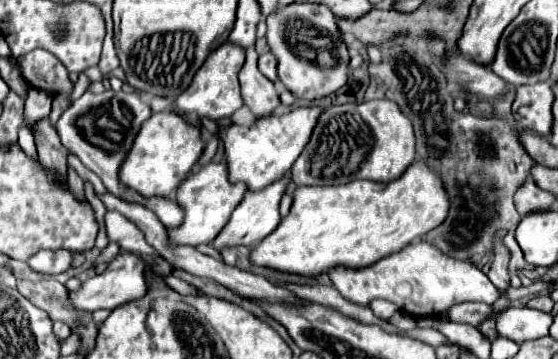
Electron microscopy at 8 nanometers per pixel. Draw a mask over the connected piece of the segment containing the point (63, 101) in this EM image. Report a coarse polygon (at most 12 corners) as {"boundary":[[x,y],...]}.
{"boundary":[[46,49],[18,57],[22,77],[52,95],[50,123],[72,105],[74,83]]}

